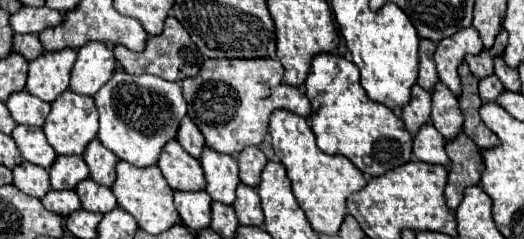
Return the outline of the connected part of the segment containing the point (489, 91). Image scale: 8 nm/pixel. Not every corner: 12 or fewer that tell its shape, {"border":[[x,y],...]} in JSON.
{"border":[[496,75],[480,81],[484,103],[496,101],[506,89]]}

